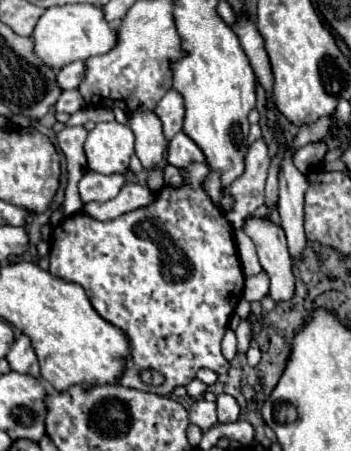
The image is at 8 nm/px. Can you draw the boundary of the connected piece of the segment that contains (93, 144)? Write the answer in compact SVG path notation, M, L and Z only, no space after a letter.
M97 123L85 141L87 167L97 173L125 173L133 155L133 133L127 125Z

